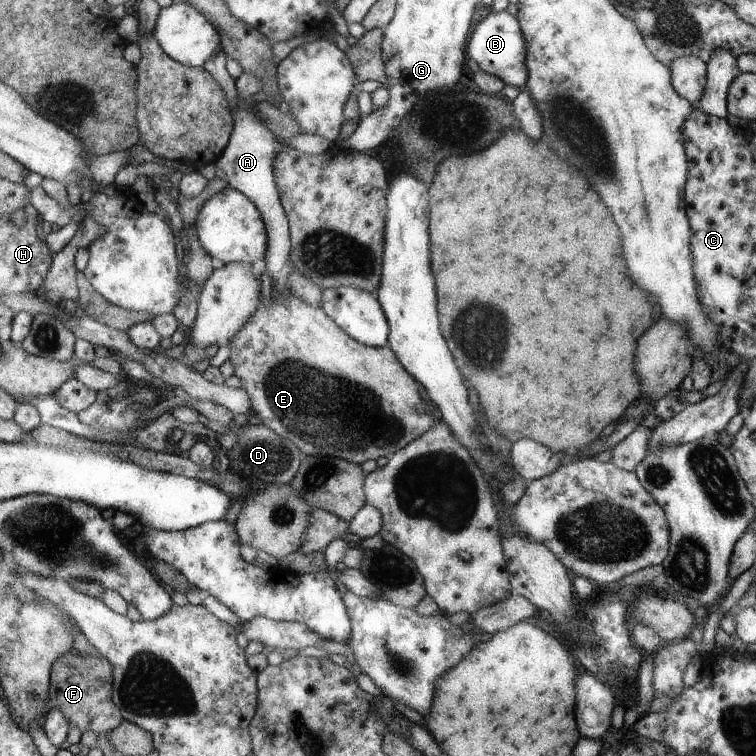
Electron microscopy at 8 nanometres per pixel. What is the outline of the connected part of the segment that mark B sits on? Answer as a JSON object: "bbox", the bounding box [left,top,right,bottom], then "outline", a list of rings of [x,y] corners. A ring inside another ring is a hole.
{"bbox":[468,10,529,89],"outline":[[[506,10],[492,12],[483,18],[474,29],[474,36],[470,36],[468,44],[470,58],[479,66],[479,70],[497,76],[510,86],[520,89],[526,86],[529,79],[529,69],[526,68],[529,46],[522,33],[521,23],[516,16]]]}

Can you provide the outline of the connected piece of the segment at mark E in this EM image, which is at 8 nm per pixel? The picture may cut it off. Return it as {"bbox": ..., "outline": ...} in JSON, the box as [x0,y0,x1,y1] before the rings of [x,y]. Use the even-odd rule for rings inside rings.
{"bbox":[228,294,438,464],"outline":[[[273,294],[273,300],[270,304],[264,304],[260,301],[256,312],[248,318],[248,322],[242,326],[242,330],[230,340],[230,357],[228,360],[234,366],[234,376],[241,380],[241,388],[244,388],[250,396],[250,404],[252,410],[262,418],[263,424],[267,424],[280,438],[284,438],[293,442],[300,448],[304,455],[320,456],[336,456],[354,464],[362,464],[366,460],[377,460],[380,456],[389,457],[395,452],[401,450],[414,440],[430,432],[430,428],[434,428],[438,424],[438,418],[433,415],[435,406],[426,402],[418,391],[417,380],[410,376],[409,371],[398,360],[393,349],[388,347],[370,347],[369,345],[360,344],[357,340],[340,328],[321,308],[314,308],[310,304],[306,304],[305,300],[300,300],[298,295],[292,294]]]}

